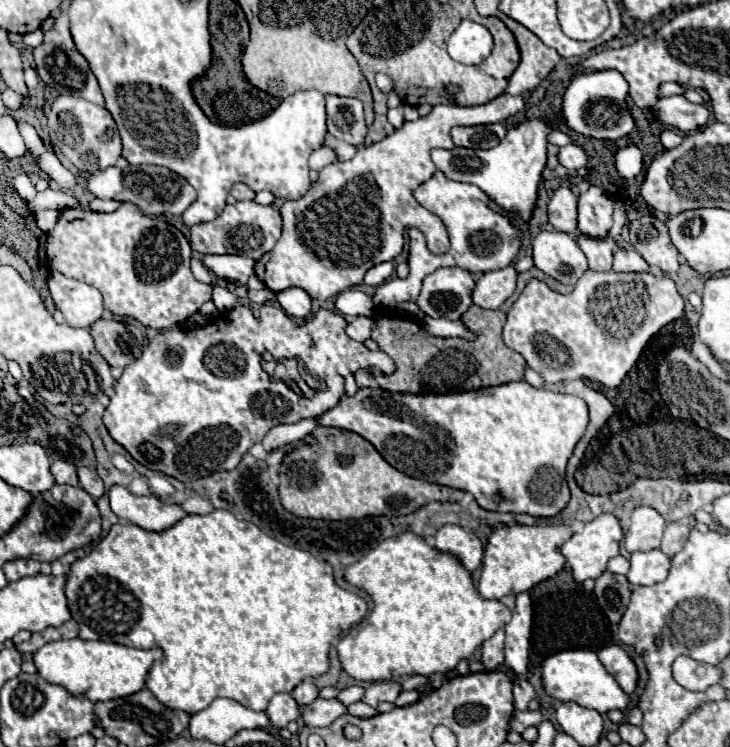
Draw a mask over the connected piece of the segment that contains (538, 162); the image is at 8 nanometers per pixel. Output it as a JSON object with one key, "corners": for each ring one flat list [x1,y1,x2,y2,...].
{"corners":[[526,119,518,125,512,125,506,133,506,137,496,145,494,149,478,149,476,155,480,161,466,161,466,149,456,147,454,151,446,149,432,149,432,161,436,169,440,169,448,179,472,183,478,185,484,193,488,193,490,199,494,199,500,207,512,213,520,213,524,221,530,219,534,203,536,203,536,191,538,181,542,177,542,169,546,165,546,151,548,151,548,135,556,129,556,121,550,119]]}

